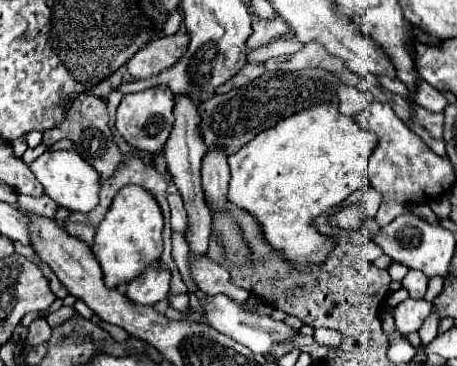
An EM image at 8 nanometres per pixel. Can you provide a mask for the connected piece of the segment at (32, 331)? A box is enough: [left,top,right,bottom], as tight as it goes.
[26,319,52,347]

